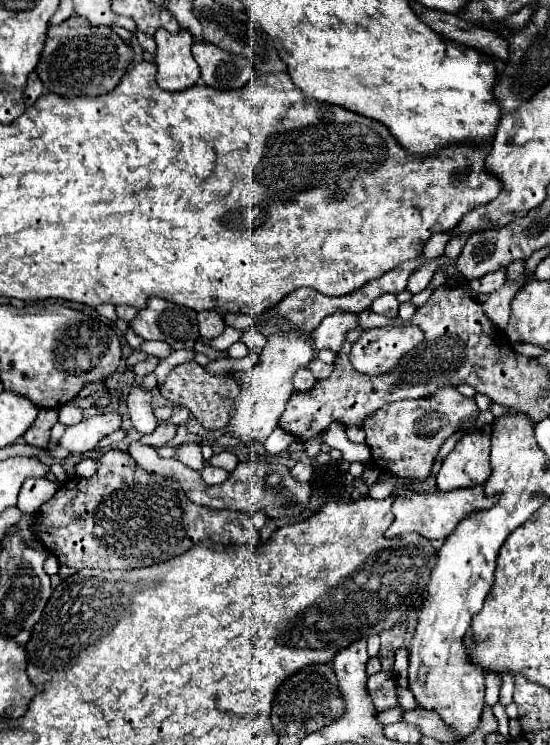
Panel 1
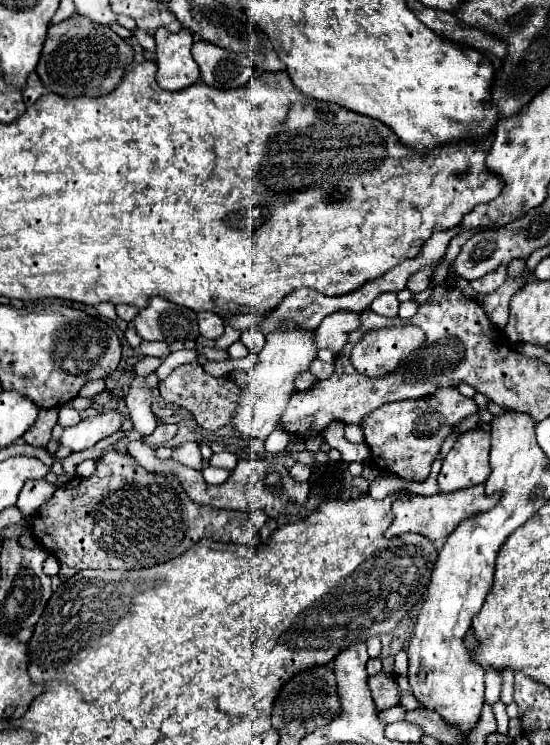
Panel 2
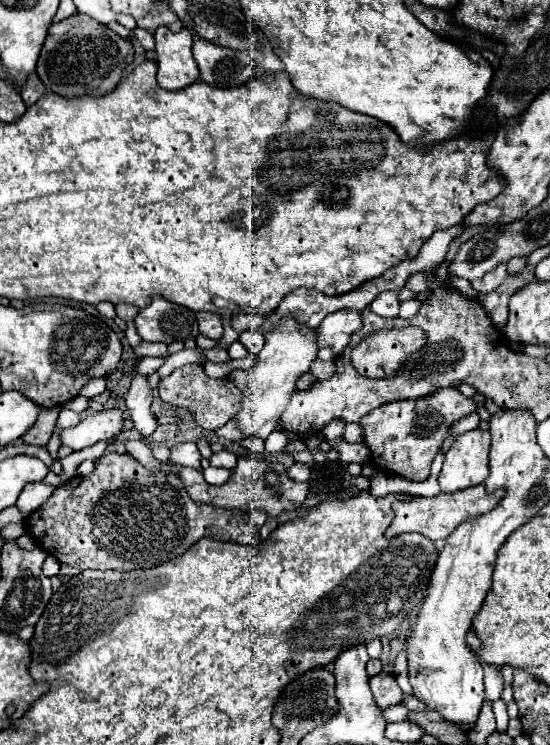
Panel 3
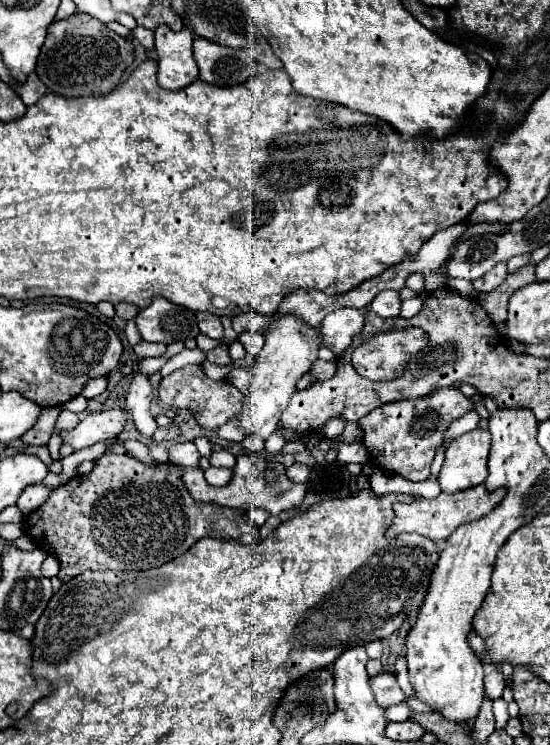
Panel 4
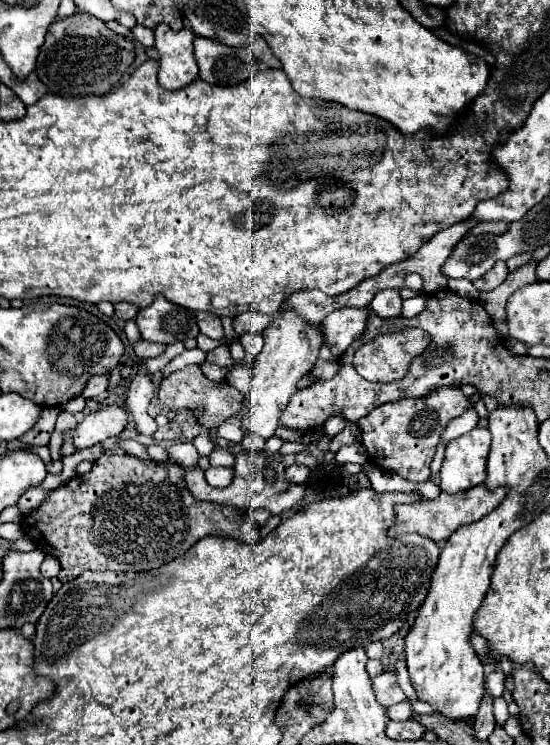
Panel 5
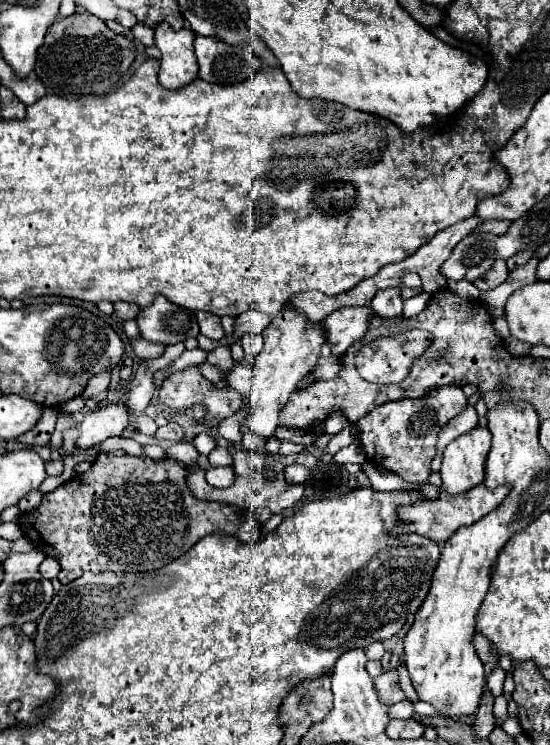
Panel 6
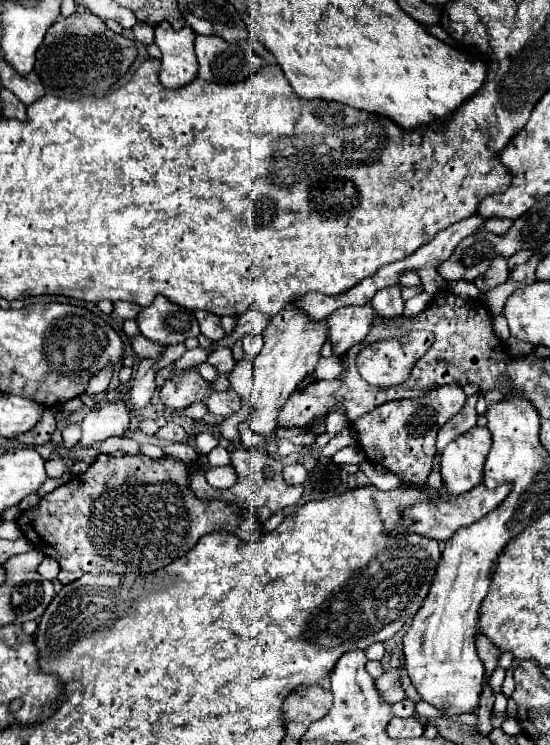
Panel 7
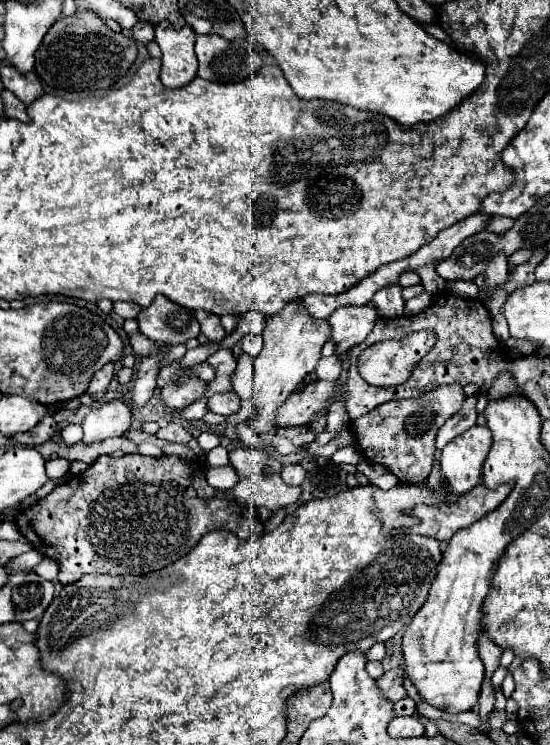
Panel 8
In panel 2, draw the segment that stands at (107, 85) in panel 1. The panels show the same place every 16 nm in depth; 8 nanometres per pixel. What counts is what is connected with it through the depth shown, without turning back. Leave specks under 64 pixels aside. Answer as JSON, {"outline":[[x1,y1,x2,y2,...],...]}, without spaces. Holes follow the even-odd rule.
{"outline":[[74,14,60,24,48,28,48,36,36,66,44,86,64,98,76,96,104,96,112,92,124,76,128,60,132,62,134,50,108,26,94,24,90,18]]}

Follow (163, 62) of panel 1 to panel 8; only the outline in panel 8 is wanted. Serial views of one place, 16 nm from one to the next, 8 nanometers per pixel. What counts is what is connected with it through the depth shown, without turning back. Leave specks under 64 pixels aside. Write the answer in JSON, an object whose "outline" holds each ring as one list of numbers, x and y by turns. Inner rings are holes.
{"outline":[[170,22,156,26,156,42,162,48,162,72,160,80,166,88,186,86,198,72,198,60,194,54,194,30,184,26,174,30]]}

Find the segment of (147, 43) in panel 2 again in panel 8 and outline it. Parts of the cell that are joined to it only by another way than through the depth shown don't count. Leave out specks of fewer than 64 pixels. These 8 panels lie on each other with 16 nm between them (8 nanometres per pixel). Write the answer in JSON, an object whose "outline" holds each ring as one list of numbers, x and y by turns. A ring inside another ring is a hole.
{"outline":[[138,20,136,26,132,28,132,36,138,40,138,42,152,42,154,40,154,24,148,24,144,20]]}

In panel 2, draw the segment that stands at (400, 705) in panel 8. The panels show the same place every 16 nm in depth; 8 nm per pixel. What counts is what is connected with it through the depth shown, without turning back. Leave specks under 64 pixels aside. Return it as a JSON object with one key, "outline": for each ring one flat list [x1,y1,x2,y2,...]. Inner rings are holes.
{"outline":[[392,706,392,708,388,708,388,710,384,710,382,712,382,720,386,722,386,724,390,724,390,722,398,722,398,720,404,720,404,716,406,716,406,708,404,706]]}

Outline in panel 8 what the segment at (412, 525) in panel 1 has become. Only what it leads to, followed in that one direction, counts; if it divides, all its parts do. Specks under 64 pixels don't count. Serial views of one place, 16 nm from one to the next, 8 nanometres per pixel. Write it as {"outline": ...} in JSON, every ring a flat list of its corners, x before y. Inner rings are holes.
{"outline":[[480,484,480,486,472,488,472,492,466,492,466,494,458,496,456,502,452,502,452,504,438,504,438,506,420,504,420,506,416,506,416,508,410,512,410,514,418,516,418,518,422,520,420,524,412,526,412,532,414,532,414,534,432,536,432,538,436,538,436,540,440,540,440,542,448,542,448,540,454,536,456,530,466,528,466,526,474,524,476,520,480,520,482,516,486,516,488,512,496,510,496,508,504,502,504,498,512,492,512,488,514,488,512,484,500,484,500,486,496,486,496,488,486,488,484,484]]}

